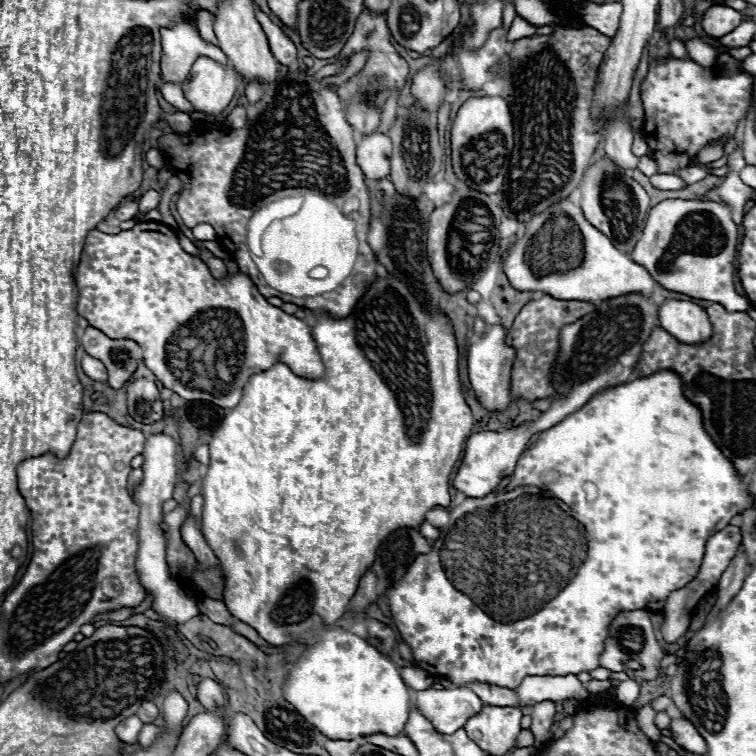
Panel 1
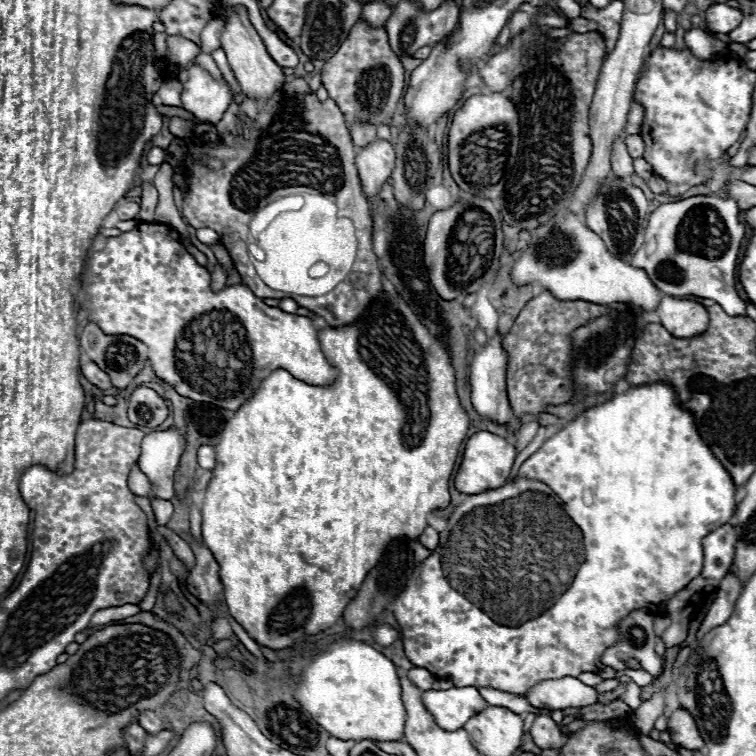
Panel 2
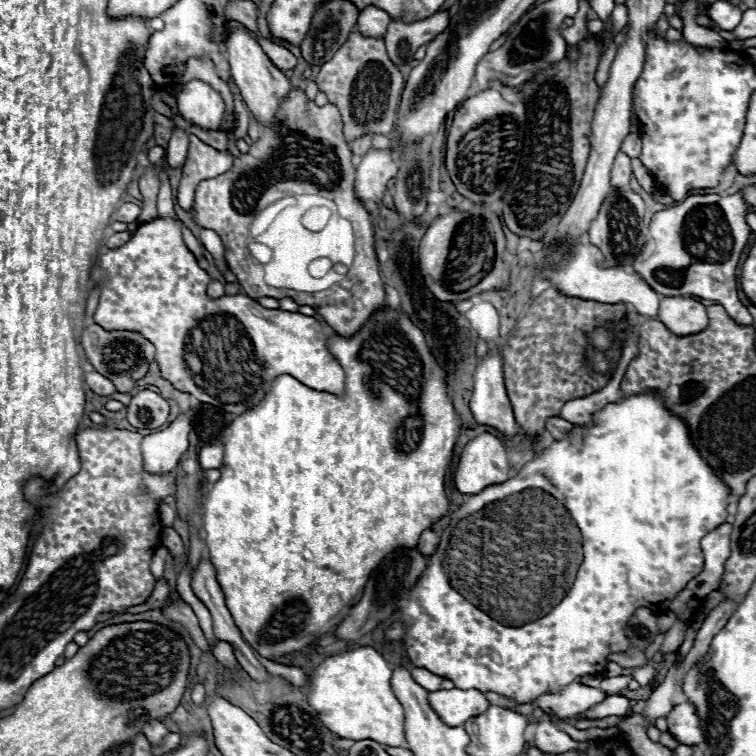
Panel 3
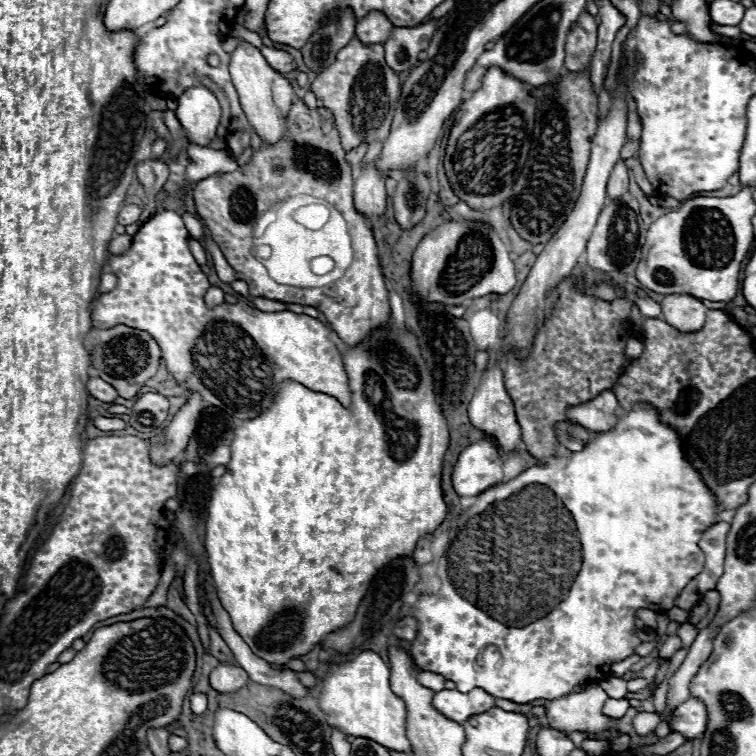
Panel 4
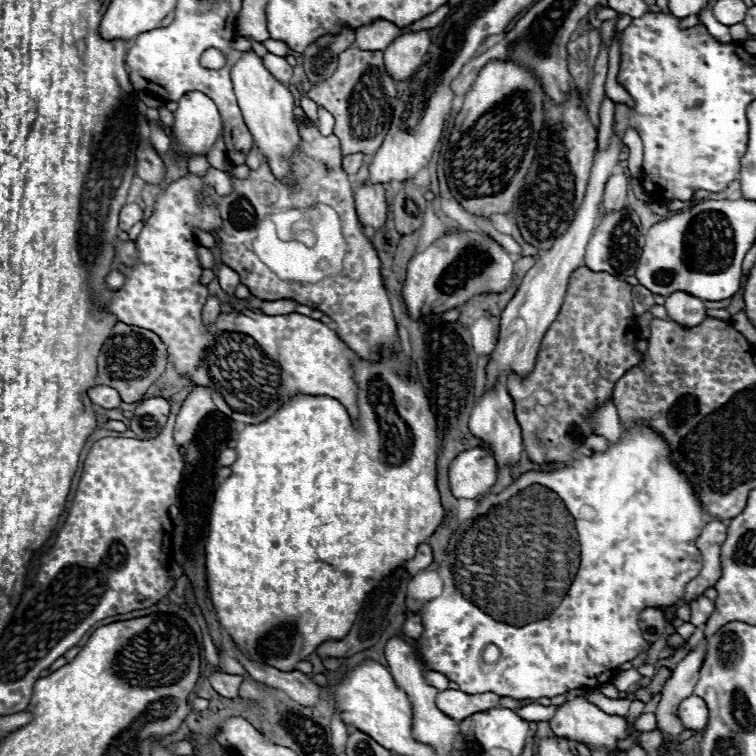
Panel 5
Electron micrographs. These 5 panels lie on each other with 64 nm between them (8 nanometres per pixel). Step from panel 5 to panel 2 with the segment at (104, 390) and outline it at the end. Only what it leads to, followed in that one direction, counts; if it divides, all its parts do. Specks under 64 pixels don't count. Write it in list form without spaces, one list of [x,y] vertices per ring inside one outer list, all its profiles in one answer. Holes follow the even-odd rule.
[[[86,362],[82,366],[82,374],[86,376],[86,380],[94,386],[98,386],[100,390],[108,390],[112,388],[112,382],[110,382],[110,376],[106,372],[102,372],[94,362]]]

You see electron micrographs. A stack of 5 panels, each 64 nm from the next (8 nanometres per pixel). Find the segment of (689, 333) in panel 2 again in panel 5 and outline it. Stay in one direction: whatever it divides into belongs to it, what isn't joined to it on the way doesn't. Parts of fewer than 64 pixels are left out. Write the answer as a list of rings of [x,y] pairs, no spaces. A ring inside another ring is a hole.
[[[674,292],[666,296],[668,316],[680,326],[698,326],[706,318],[706,306],[700,298],[694,298],[686,292]]]

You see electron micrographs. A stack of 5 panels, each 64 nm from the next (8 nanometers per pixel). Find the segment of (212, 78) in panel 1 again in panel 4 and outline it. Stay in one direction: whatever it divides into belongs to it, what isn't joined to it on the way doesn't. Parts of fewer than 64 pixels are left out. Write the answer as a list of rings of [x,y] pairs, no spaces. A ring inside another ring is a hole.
[[[188,88],[178,96],[176,116],[186,132],[190,144],[208,146],[220,124],[220,104],[206,88]]]

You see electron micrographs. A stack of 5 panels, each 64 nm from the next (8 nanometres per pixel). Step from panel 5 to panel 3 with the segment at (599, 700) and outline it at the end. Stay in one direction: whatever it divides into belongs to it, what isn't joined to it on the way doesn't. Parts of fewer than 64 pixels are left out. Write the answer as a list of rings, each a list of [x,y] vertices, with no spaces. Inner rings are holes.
[[[608,696],[594,710],[588,710],[577,718],[599,720],[606,716],[624,716],[624,714],[626,714],[626,698],[624,696]]]

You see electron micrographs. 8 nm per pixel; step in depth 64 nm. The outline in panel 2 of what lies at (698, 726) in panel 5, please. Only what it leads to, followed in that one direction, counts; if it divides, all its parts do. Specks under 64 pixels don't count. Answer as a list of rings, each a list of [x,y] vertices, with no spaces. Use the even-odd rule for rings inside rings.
[[[678,708],[676,712],[672,712],[672,716],[668,718],[668,732],[674,744],[684,746],[688,750],[698,750],[704,746],[694,716],[686,708]]]

